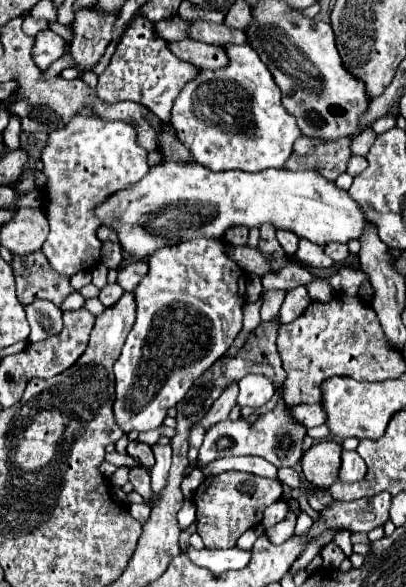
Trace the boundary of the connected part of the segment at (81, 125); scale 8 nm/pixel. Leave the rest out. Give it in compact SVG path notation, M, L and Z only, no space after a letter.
M81 111L63 129L49 133L49 143L41 155L49 185L43 193L43 203L49 213L49 237L41 251L51 269L63 277L73 277L79 271L89 271L101 261L101 241L95 237L99 219L93 215L95 205L109 195L125 189L147 173L147 151L135 143L135 129L121 121L105 121L93 111Z

